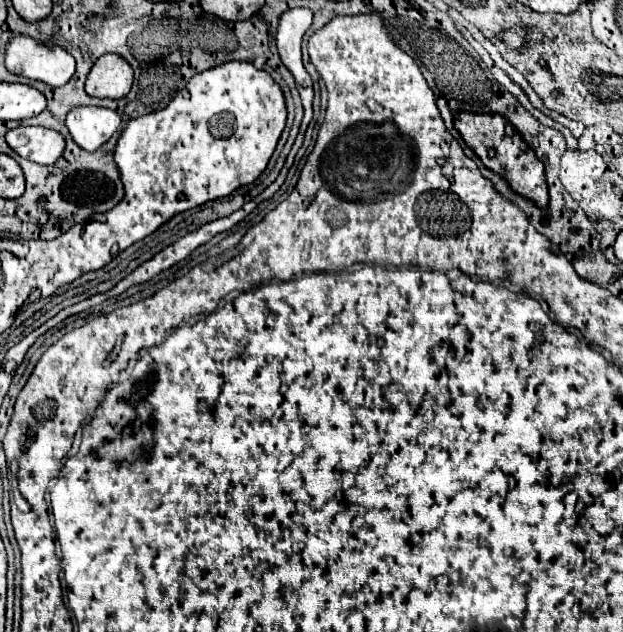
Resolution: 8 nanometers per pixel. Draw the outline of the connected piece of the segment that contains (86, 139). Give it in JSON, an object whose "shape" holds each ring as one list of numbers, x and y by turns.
{"shape":[[82,105,74,107,66,115,66,127,70,135,86,151,94,151,102,143,106,143,112,137,112,133,120,127,120,123,122,119,118,117,118,113,108,107]]}

